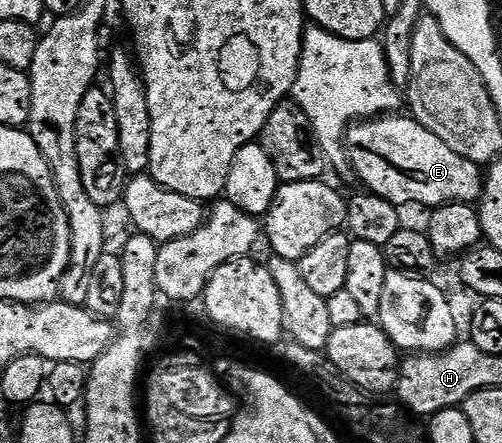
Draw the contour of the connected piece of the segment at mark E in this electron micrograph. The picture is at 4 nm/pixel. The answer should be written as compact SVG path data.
M377 116L371 120L361 120L348 127L348 132L344 135L344 145L348 152L348 165L351 173L353 175L356 173L357 176L368 185L365 187L367 187L371 193L382 196L401 208L407 208L411 202L416 206L428 206L427 208L446 206L450 202L467 202L469 204L479 203L480 199L484 196L484 179L486 177L481 163L466 160L466 156L458 156L458 152L454 152L454 148L450 148L450 144L442 144L442 140L438 140L438 136L434 136L434 132L430 132L421 122L417 122L415 118L411 116L405 116L405 118L396 117L400 116Z

